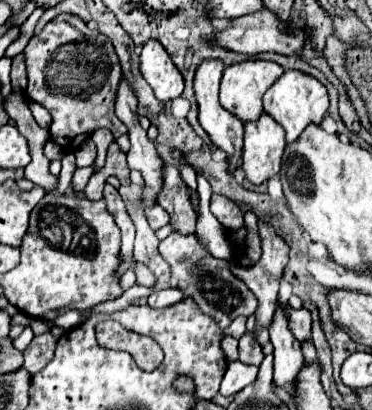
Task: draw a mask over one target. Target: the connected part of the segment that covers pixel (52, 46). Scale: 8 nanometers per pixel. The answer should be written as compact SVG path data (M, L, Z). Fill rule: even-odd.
M58 16L56 20L48 22L44 26L44 30L40 34L36 34L24 48L26 72L28 72L26 98L44 106L52 114L54 122L50 126L50 138L64 152L74 152L98 128L108 128L114 138L126 134L126 126L114 114L114 100L116 100L118 84L122 78L122 70L120 70L120 62L114 52L114 46L110 40L104 44L74 44L74 42L82 42L82 40L84 40L84 34L80 34L74 26L64 22L62 16Z

